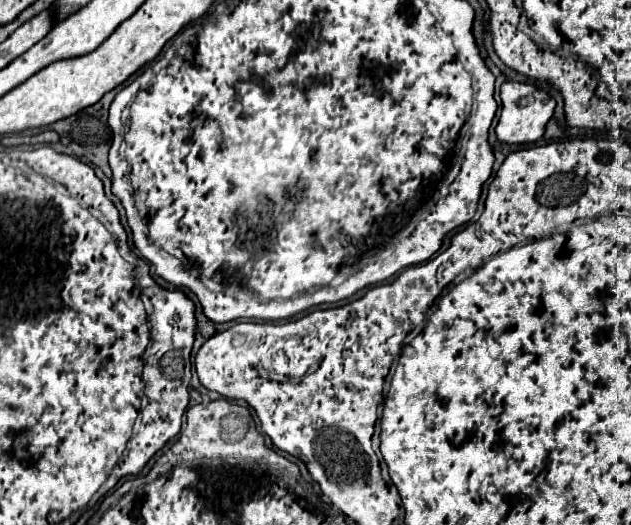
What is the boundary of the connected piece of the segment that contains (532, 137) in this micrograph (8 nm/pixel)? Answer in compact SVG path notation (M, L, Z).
M505 81L501 85L501 117L495 127L497 139L501 143L521 145L521 143L535 143L541 139L547 121L551 119L555 109L555 99L549 97L545 91L537 89L531 83L517 83L517 81Z

